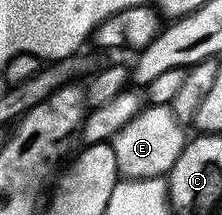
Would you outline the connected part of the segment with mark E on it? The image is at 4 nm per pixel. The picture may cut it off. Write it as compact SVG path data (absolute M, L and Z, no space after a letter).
M170 105L146 107L111 140L118 175L127 180L168 175L185 147L187 134L184 134L183 130L184 125L174 116Z

